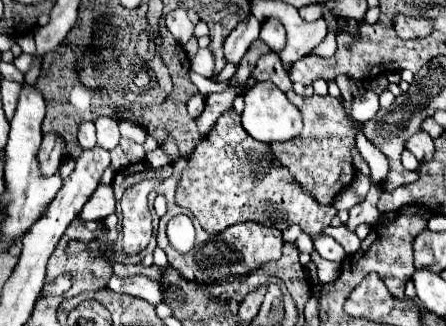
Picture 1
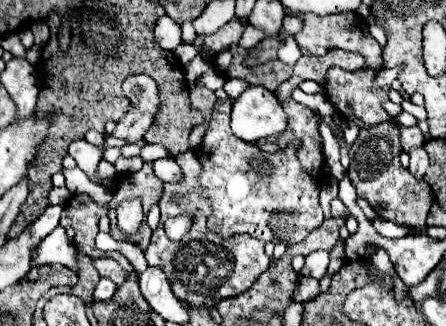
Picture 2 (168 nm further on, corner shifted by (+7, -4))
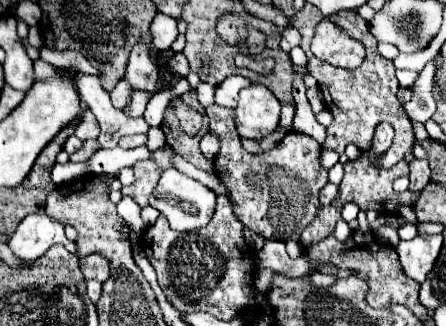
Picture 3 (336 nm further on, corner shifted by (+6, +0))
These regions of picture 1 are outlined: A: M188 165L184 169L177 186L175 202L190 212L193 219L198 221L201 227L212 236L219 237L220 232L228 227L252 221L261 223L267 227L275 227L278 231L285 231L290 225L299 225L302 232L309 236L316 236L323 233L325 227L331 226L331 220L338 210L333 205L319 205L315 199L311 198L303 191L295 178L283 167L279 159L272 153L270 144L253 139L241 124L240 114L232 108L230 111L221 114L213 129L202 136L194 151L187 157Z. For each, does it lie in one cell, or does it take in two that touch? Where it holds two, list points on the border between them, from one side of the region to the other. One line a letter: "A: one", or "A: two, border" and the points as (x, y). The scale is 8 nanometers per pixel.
A: one

